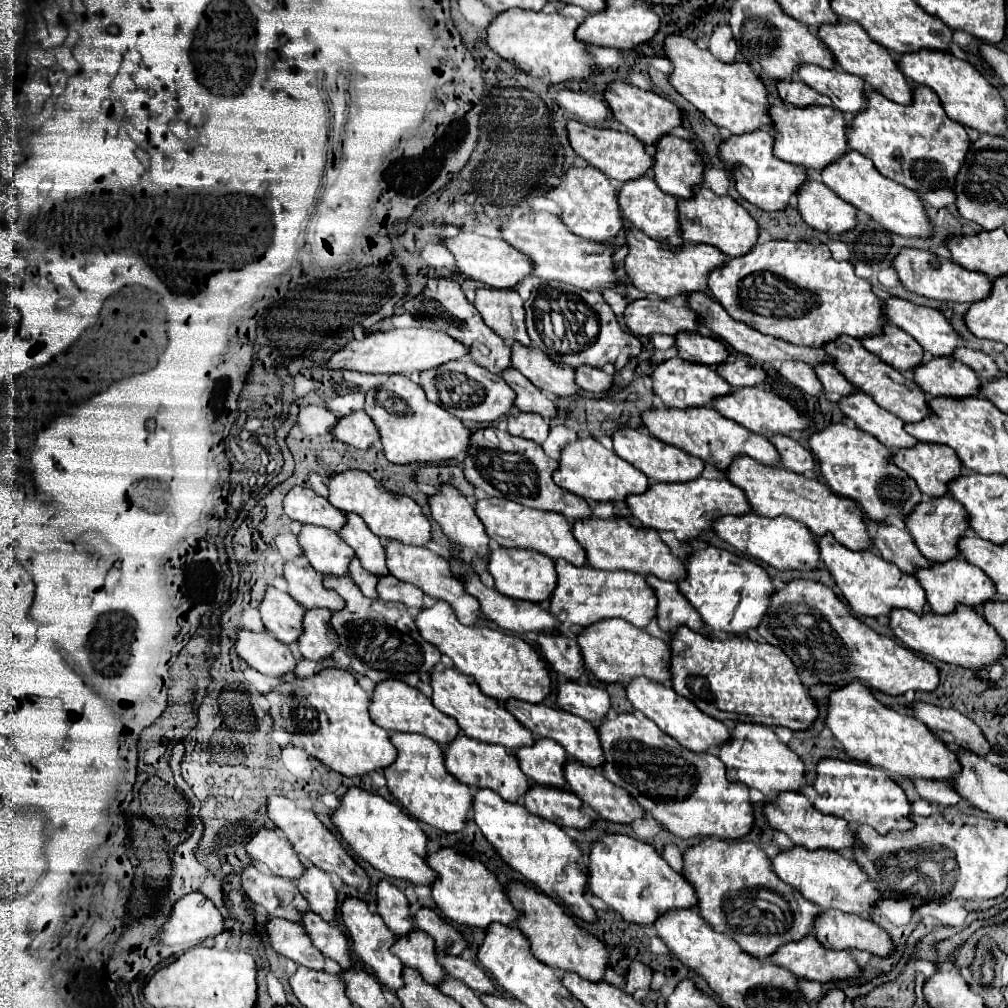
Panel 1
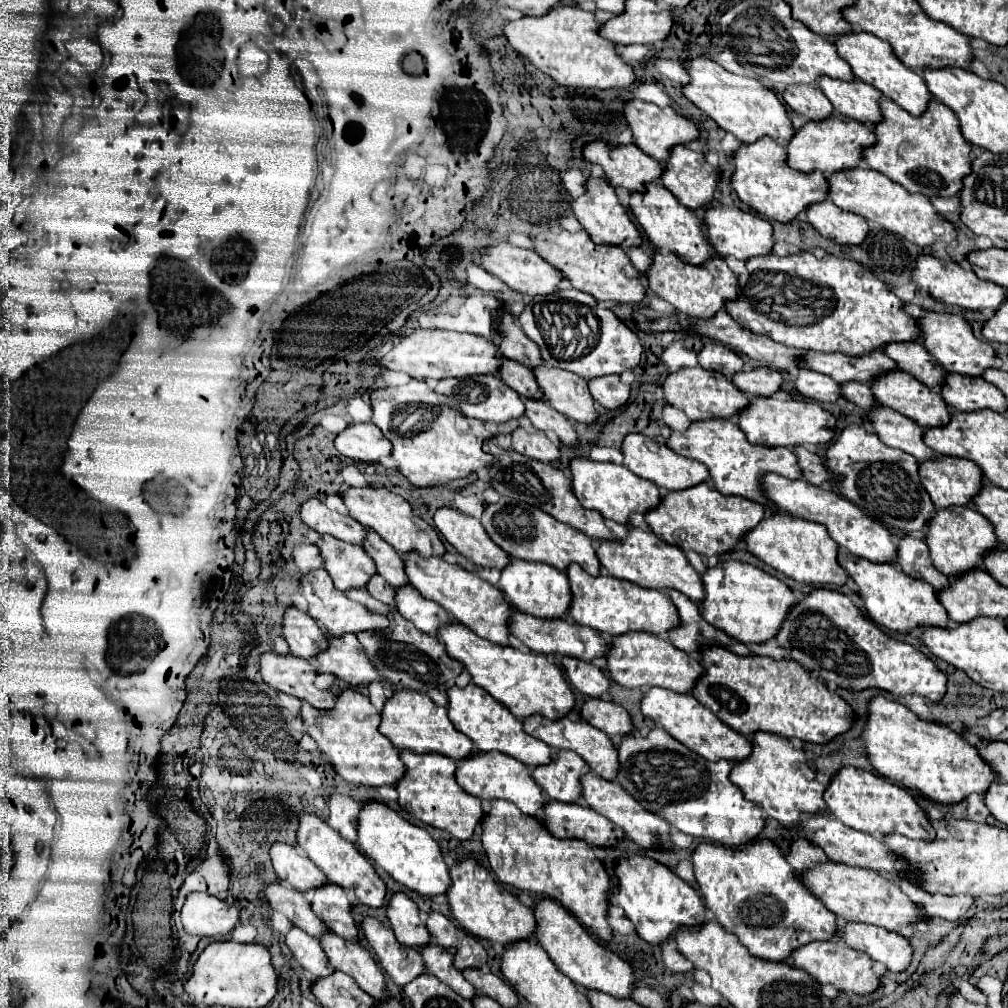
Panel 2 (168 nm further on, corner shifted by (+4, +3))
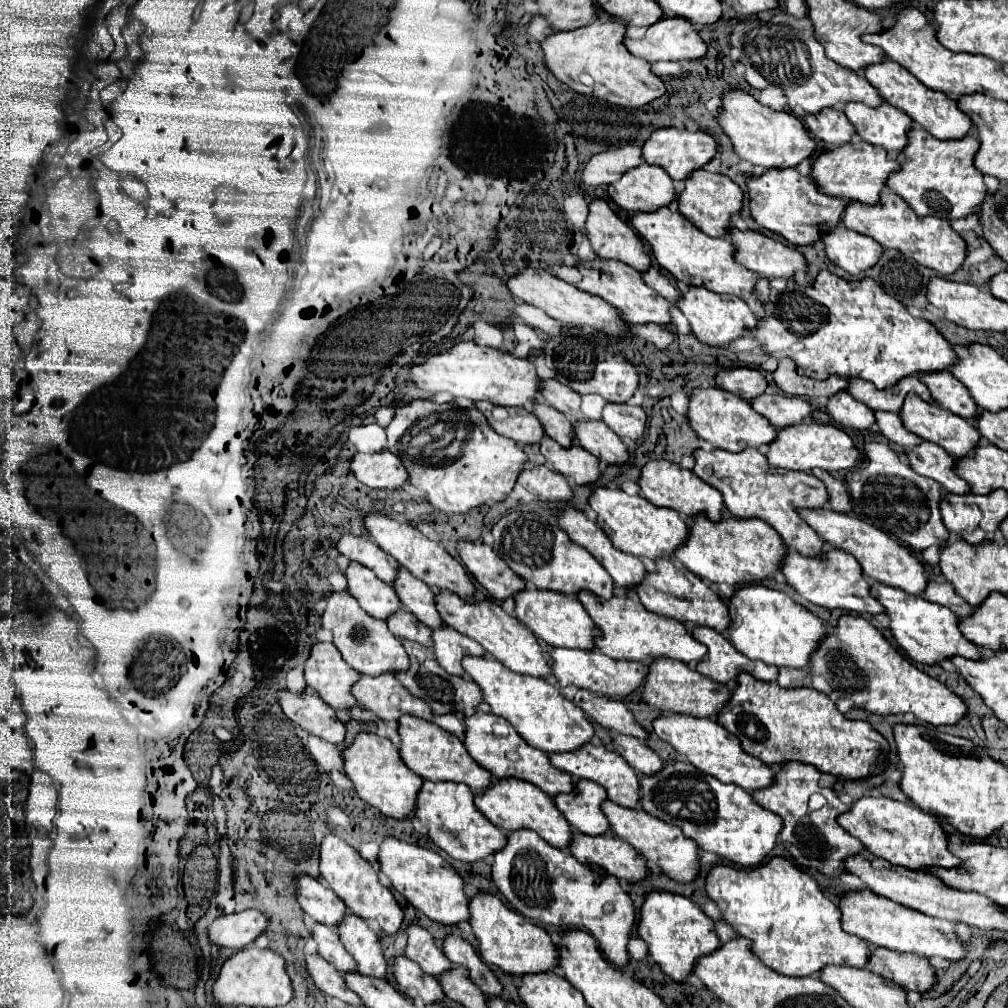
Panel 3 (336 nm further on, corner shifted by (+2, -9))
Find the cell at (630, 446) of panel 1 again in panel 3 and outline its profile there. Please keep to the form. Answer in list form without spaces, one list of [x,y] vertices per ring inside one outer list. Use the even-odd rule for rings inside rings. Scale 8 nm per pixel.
[[[649,461],[643,471],[641,471],[641,481],[639,487],[643,489],[643,495],[647,501],[651,501],[657,507],[667,507],[673,509],[681,515],[687,517],[697,517],[697,515],[705,515],[707,519],[711,519],[713,523],[723,519],[723,497],[715,487],[709,487],[709,483],[705,483],[703,479],[699,479],[693,471],[685,471],[681,469],[677,463],[671,461]]]

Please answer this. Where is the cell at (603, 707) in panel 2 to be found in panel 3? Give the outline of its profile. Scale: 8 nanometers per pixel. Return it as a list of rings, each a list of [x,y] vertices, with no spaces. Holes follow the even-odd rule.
[[[613,733],[613,743],[619,755],[637,771],[645,775],[655,775],[663,767],[663,759],[651,751],[645,743],[641,743],[635,737],[629,735],[617,735]]]

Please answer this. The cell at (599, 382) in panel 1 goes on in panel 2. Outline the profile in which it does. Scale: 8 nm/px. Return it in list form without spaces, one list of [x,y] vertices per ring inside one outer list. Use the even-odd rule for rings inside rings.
[[[619,375],[589,379],[589,391],[593,399],[601,403],[605,409],[617,409],[625,405],[629,399],[629,385],[625,385],[619,379]]]

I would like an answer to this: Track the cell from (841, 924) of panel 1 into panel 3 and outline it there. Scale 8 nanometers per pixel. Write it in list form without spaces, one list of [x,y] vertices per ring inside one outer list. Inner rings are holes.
[[[883,947],[873,949],[867,969],[889,981],[895,981],[897,985],[909,991],[925,993],[937,985],[935,969],[929,965],[925,957],[913,953],[899,953]]]

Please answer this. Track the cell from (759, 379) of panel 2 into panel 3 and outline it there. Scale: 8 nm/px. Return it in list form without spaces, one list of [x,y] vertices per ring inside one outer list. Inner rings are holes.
[[[763,393],[751,401],[751,407],[763,417],[767,417],[777,429],[799,425],[811,419],[811,413],[813,413],[811,403],[807,403],[801,397],[791,397],[783,393],[777,393],[777,395]]]

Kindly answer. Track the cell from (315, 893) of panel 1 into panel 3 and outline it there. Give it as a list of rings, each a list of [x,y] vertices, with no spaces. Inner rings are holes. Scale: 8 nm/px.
[[[345,915],[337,927],[341,943],[355,957],[361,975],[387,979],[387,959],[379,945],[379,935],[357,915]]]

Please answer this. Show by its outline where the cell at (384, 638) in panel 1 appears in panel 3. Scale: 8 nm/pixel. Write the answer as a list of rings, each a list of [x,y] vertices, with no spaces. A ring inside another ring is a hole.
[[[403,641],[403,647],[409,655],[409,661],[411,661],[411,667],[407,673],[399,673],[395,675],[403,687],[407,691],[411,691],[415,697],[421,697],[427,701],[427,705],[431,705],[431,709],[437,713],[437,715],[447,715],[447,713],[463,713],[465,709],[477,709],[479,703],[483,701],[483,695],[481,695],[481,689],[479,685],[469,679],[469,677],[453,677],[449,675],[435,659],[435,655],[431,653],[431,649],[425,649],[425,647],[419,647],[419,643],[405,643]]]

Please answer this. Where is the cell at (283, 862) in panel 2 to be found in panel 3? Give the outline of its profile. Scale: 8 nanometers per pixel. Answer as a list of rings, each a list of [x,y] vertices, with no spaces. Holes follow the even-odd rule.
[[[301,875],[301,879],[297,879],[297,887],[299,887],[297,901],[309,917],[327,927],[337,927],[341,923],[341,919],[347,913],[347,907],[333,893],[333,889],[307,875]]]

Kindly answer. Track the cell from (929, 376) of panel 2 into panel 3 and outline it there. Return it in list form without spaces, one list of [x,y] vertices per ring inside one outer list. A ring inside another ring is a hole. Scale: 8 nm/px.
[[[939,371],[939,373],[929,373],[929,375],[919,375],[923,379],[933,395],[933,399],[943,407],[953,411],[959,417],[965,417],[967,421],[977,419],[981,415],[981,409],[969,395],[967,387],[959,383],[949,371]]]

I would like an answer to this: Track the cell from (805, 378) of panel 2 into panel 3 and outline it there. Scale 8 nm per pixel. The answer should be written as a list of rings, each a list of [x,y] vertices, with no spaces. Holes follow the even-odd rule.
[[[841,391],[829,399],[827,411],[831,417],[843,425],[859,431],[869,431],[875,425],[875,411],[865,403],[853,399],[847,391]]]

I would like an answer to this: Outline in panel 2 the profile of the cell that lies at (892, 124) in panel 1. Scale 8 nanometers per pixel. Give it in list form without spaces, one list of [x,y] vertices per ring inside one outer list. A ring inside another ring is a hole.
[[[881,99],[879,107],[883,121],[873,125],[877,141],[863,151],[865,165],[901,183],[911,193],[925,197],[957,195],[961,179],[971,173],[971,145],[963,139],[955,113],[935,99],[929,101],[925,113],[919,117],[913,117],[891,99]]]

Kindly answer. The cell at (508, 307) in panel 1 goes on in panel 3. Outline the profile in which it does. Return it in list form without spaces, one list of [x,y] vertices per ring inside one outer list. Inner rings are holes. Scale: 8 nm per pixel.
[[[549,379],[549,381],[543,381],[543,391],[541,391],[541,397],[543,401],[557,409],[559,413],[563,413],[565,417],[569,417],[573,423],[577,421],[587,421],[589,417],[583,415],[581,411],[581,395],[577,395],[573,389],[569,389],[567,385],[555,381],[555,379]]]

